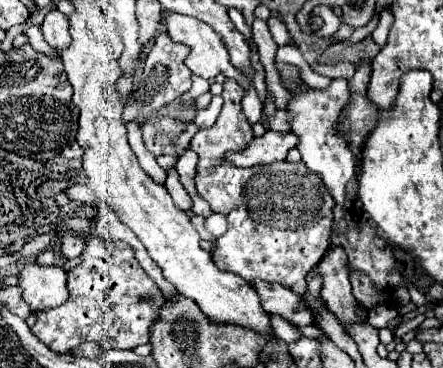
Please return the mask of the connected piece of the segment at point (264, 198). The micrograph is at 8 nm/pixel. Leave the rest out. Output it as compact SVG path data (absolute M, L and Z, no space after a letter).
M224 80L224 108L210 128L198 128L194 134L190 148L198 154L198 166L196 166L196 192L210 204L212 210L226 214L228 218L228 230L216 240L216 248L212 252L214 262L220 270L224 272L234 272L240 274L246 282L254 280L266 280L266 282L278 282L286 288L290 288L294 294L304 296L306 286L308 286L308 276L314 270L314 266L322 260L326 248L328 248L328 238L332 234L332 206L334 200L328 194L326 186L322 184L320 176L310 172L304 162L272 162L266 166L252 166L252 168L240 168L232 166L232 162L220 162L224 154L232 150L244 150L248 142L252 142L254 132L248 120L242 114L242 100L244 88L232 80Z

